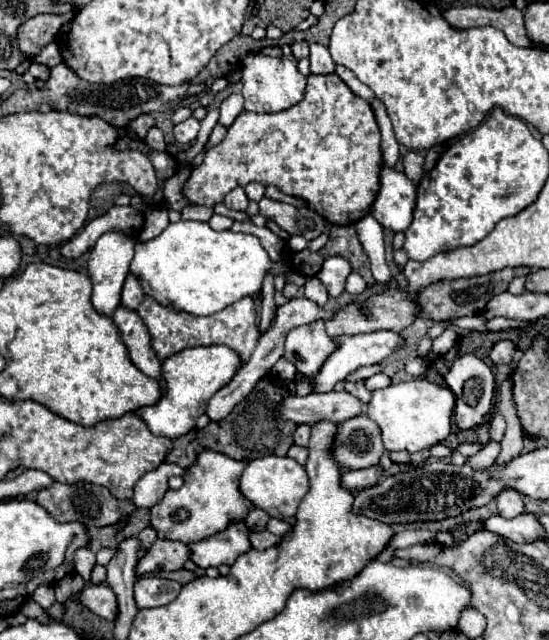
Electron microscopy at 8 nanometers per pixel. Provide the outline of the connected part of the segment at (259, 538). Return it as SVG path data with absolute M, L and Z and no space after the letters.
M257 531L257 533L251 533L249 539L251 539L251 543L253 543L253 547L255 547L257 551L275 547L275 545L281 541L277 535L273 535L273 533L269 533L269 531Z

